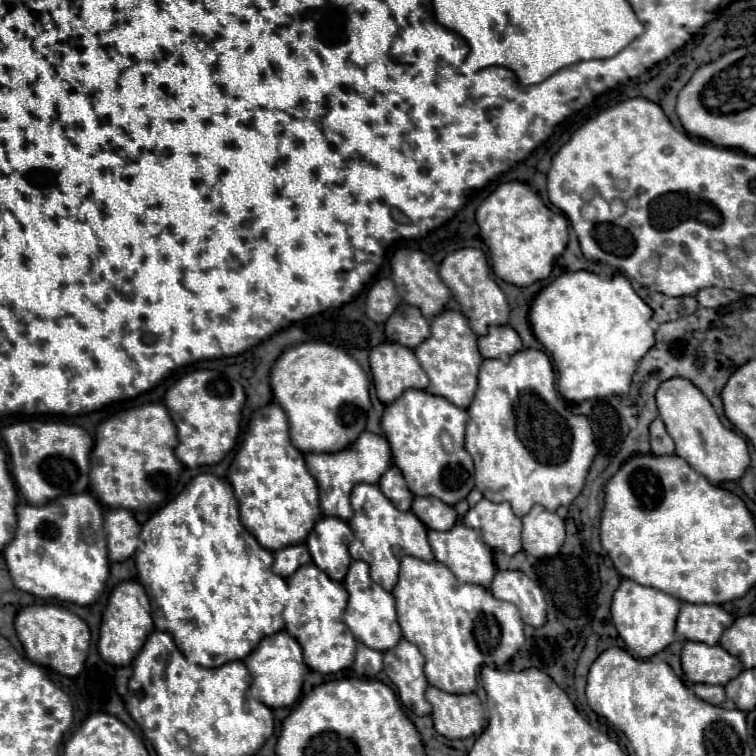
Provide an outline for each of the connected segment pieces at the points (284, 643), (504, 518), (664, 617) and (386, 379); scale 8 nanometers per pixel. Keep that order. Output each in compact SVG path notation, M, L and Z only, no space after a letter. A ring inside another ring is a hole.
M279 631L275 635L265 637L255 647L255 651L251 651L251 655L247 655L243 659L243 663L247 665L247 669L251 673L251 693L253 693L253 697L263 701L269 709L289 707L301 695L301 685L303 685L307 665L303 661L301 645L287 631Z
M481 499L461 519L467 527L481 531L483 541L491 549L499 549L507 555L521 551L521 519L511 511L509 503L493 503Z
M621 579L621 585L613 593L611 619L625 645L639 657L651 657L675 641L675 617L681 601L659 589L643 587L631 579Z
M381 343L369 355L375 391L381 403L389 405L407 389L427 389L429 381L423 373L415 351L399 343Z

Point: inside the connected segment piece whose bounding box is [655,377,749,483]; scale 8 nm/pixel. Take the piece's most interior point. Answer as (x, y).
(701, 439)

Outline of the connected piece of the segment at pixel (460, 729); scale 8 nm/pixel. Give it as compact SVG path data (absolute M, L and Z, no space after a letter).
M427 687L427 701L433 705L433 725L447 739L465 739L485 729L487 715L475 693L453 695L437 687Z

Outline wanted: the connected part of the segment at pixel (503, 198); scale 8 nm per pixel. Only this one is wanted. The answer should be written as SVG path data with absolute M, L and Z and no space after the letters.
M521 181L501 183L477 207L477 225L481 239L491 251L491 263L497 277L517 287L527 287L549 277L555 259L567 245L567 219L561 211L549 209L535 189Z

